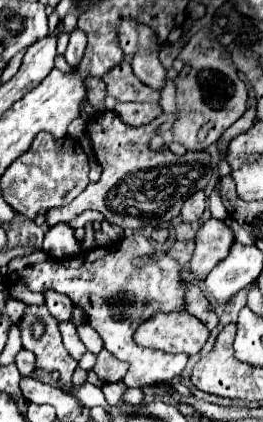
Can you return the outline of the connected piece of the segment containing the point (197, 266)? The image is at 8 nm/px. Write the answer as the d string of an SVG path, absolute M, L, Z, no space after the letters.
M208 219L200 225L198 233L196 233L196 249L194 249L194 255L190 259L190 273L194 275L196 281L204 281L206 275L222 261L226 259L226 255L230 253L230 245L234 245L234 233L232 229L224 223L224 221L218 221L218 219Z

